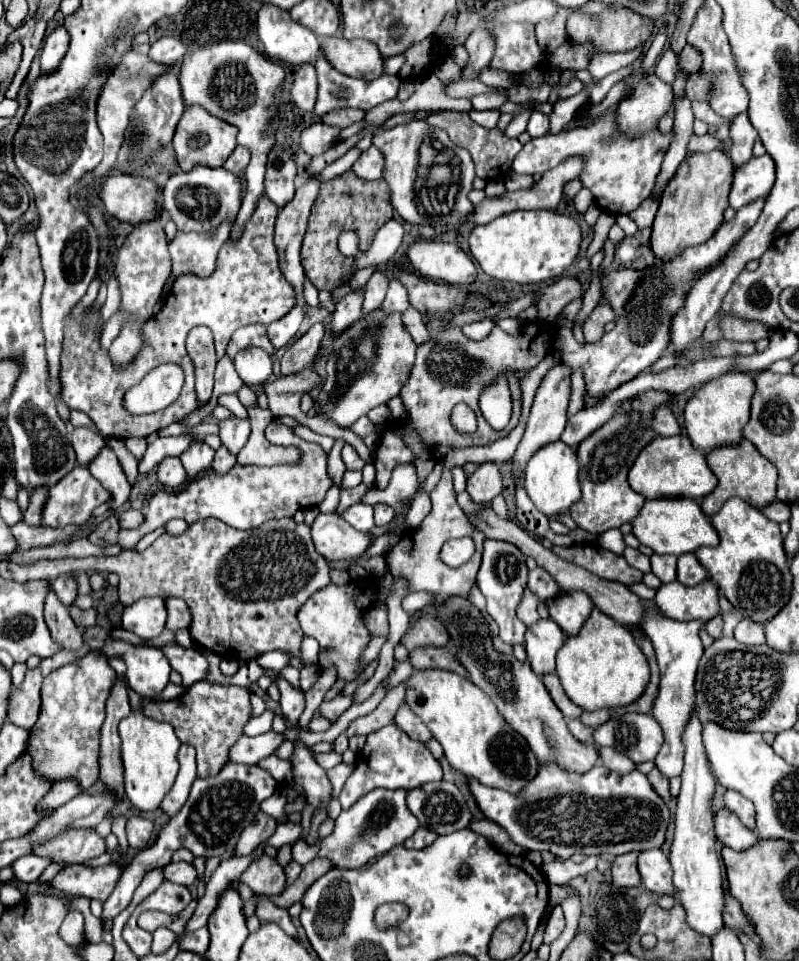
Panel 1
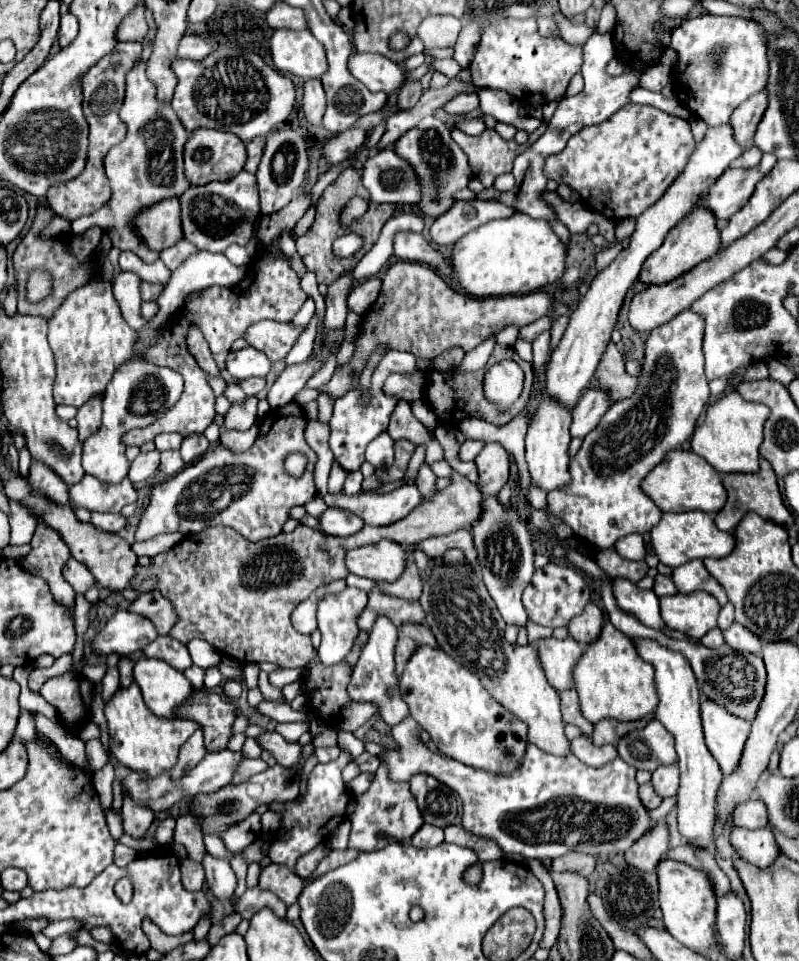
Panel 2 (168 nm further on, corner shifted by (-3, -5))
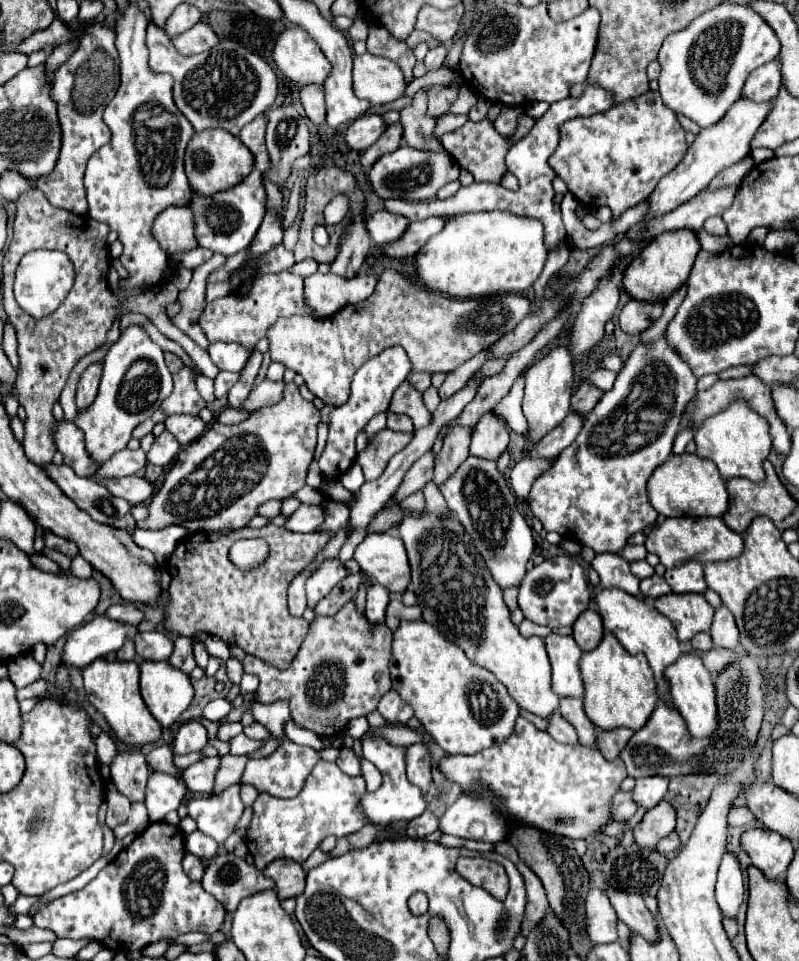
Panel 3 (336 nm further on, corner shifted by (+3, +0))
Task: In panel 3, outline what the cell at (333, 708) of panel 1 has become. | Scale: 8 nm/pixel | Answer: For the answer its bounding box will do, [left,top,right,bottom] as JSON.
[243,722,268,741]

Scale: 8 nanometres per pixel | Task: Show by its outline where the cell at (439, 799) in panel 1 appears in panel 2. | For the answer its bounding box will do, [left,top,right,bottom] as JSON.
[410,774,458,828]

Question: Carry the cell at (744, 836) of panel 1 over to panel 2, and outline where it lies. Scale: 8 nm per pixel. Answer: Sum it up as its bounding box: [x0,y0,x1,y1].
[730,826,780,868]

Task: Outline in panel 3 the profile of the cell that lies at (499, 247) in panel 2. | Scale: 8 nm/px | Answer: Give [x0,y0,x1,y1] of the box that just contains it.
[414,211,548,297]

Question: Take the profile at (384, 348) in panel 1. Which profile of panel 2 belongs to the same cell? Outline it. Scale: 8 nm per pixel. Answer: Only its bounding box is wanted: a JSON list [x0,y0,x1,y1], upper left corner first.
[382,372,426,400]

